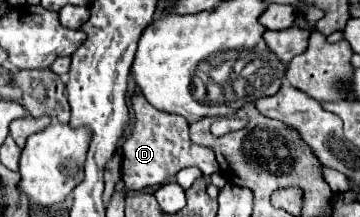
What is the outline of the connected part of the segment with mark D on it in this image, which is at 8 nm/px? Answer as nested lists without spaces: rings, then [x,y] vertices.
[[[143,94],[131,96],[131,106],[135,112],[135,124],[129,138],[123,142],[123,180],[129,190],[143,190],[145,186],[161,186],[171,180],[179,170],[195,166],[203,176],[211,176],[219,170],[215,152],[205,146],[197,146],[189,138],[189,122],[183,116],[167,114],[153,108]]]

